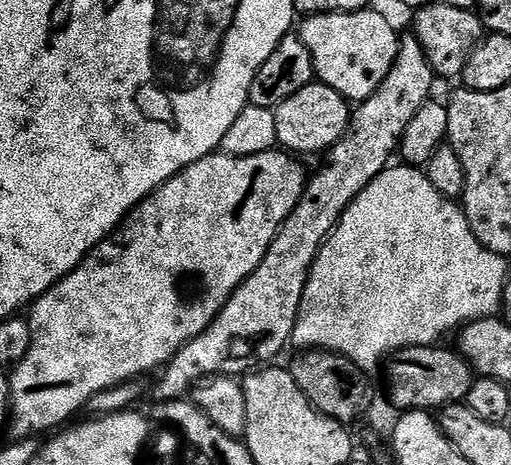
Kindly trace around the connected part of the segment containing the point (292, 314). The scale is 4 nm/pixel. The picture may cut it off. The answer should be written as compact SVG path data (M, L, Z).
M407 34L400 39L399 49L397 50L397 58L393 62L393 70L389 70L389 74L385 74L385 82L381 82L381 86L377 86L377 90L369 98L358 101L354 105L351 121L347 127L347 134L343 139L336 142L335 145L326 153L325 159L327 159L327 165L320 170L316 176L312 175L307 181L307 185L303 188L301 198L297 202L297 206L293 210L293 214L289 214L289 218L285 218L285 222L277 230L277 234L273 238L273 242L269 246L269 250L265 250L265 258L261 258L261 266L257 266L257 270L253 270L253 274L249 274L249 278L245 278L245 282L241 282L241 286L232 296L229 298L229 302L221 310L221 314L217 314L217 318L214 322L197 338L193 338L188 344L182 348L171 361L166 364L162 369L161 375L163 377L159 380L159 385L155 388L155 400L162 402L165 400L182 400L190 393L191 389L195 387L198 380L204 380L207 376L233 376L236 378L246 377L248 374L270 365L283 352L283 347L288 347L291 344L291 335L295 329L295 323L299 317L299 307L303 301L303 295L305 294L305 286L307 285L307 279L311 273L311 267L313 262L317 258L317 254L323 248L328 238L331 237L331 231L339 225L340 218L347 213L347 208L357 198L357 194L361 194L361 190L365 190L365 186L369 186L369 182L373 182L373 178L377 178L377 174L384 172L392 163L391 155L394 157L399 151L399 143L401 138L405 134L406 128L409 126L409 121L417 115L417 110L421 110L421 106L425 106L428 100L432 99L433 93L431 92L435 88L437 83L437 77L433 69L431 69L431 63L429 58L425 58L425 50L421 46L419 39L413 34Z

